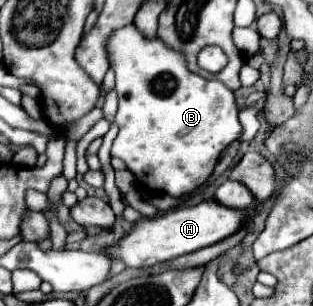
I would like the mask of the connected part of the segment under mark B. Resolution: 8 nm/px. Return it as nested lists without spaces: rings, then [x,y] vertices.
[[[133,24],[111,34],[107,52],[115,68],[115,90],[119,96],[119,110],[115,116],[119,134],[113,140],[111,154],[121,158],[135,178],[155,176],[155,182],[149,182],[153,192],[165,192],[173,198],[179,198],[203,186],[205,180],[213,174],[221,152],[241,134],[235,94],[223,82],[205,80],[199,74],[187,70],[181,52],[167,48],[159,38],[147,40]]]

